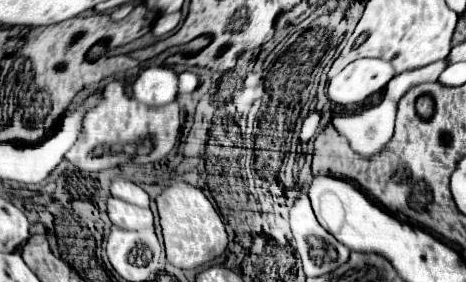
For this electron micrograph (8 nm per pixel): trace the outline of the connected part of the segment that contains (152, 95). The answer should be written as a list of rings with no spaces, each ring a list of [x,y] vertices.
[[[152,66],[130,86],[130,96],[146,106],[164,106],[176,98],[178,78],[170,68]]]

